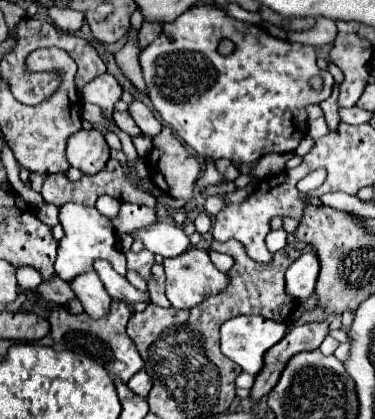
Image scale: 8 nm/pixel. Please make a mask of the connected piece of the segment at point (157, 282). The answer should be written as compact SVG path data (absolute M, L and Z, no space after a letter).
M153 264L151 272L153 272L153 282L148 282L147 284L151 302L157 304L157 306L167 308L169 300L165 296L165 272L163 272L163 266L161 264Z

